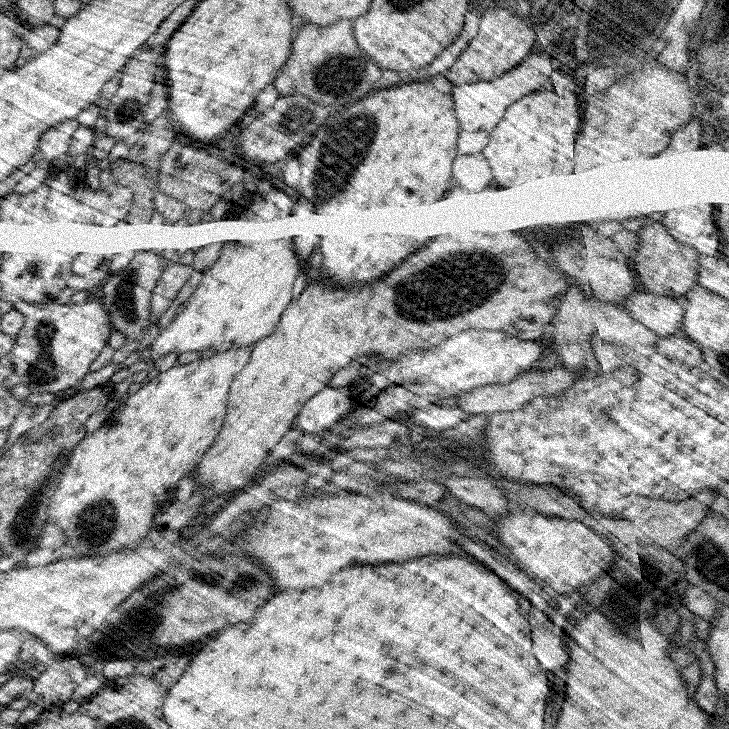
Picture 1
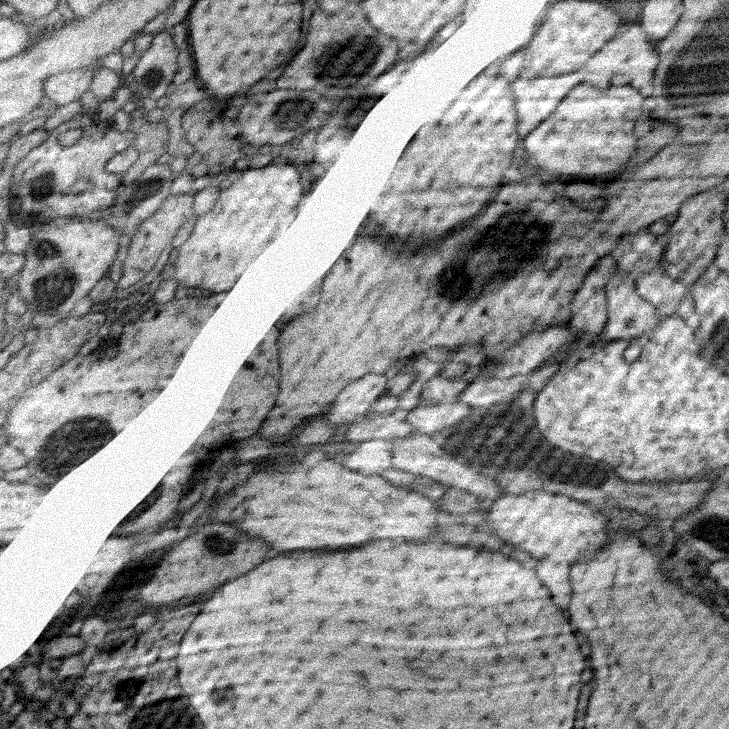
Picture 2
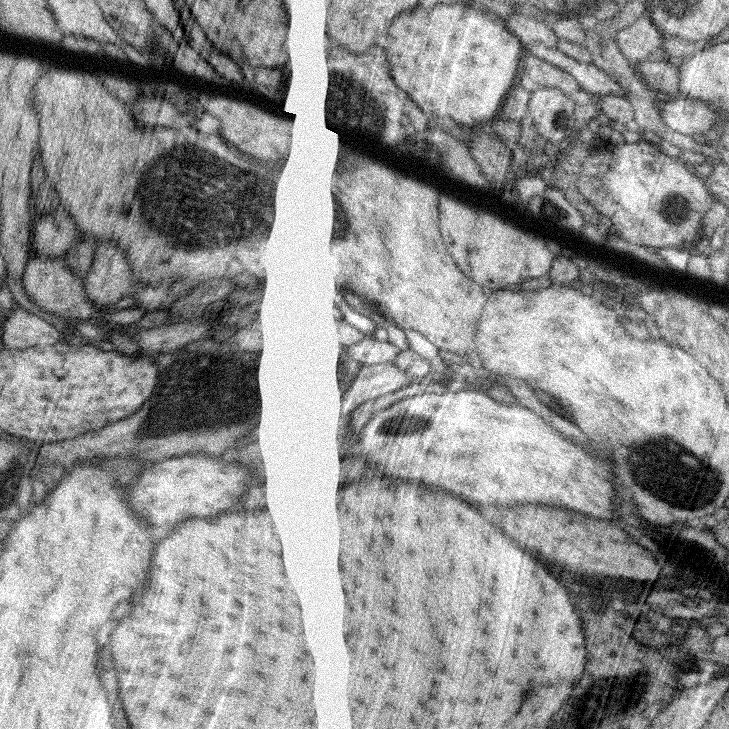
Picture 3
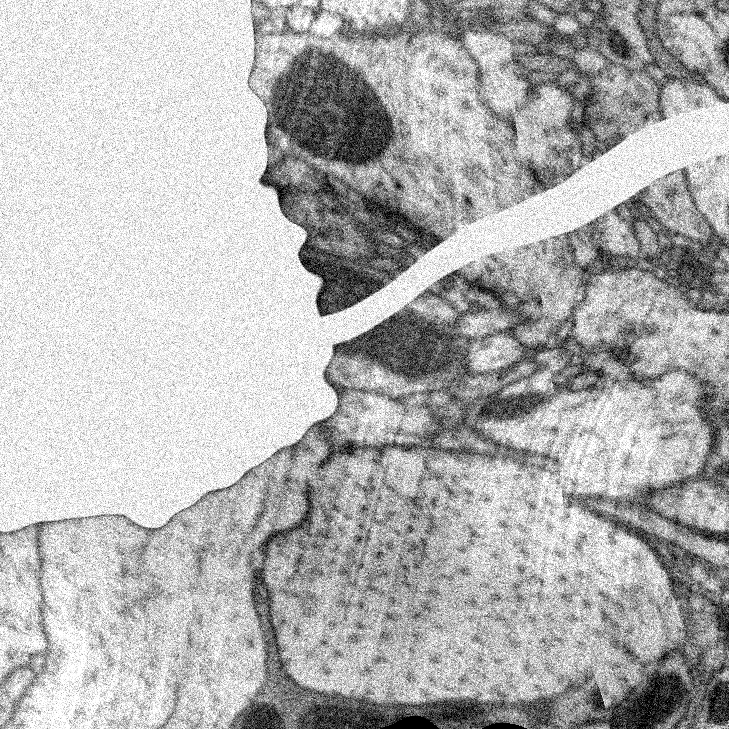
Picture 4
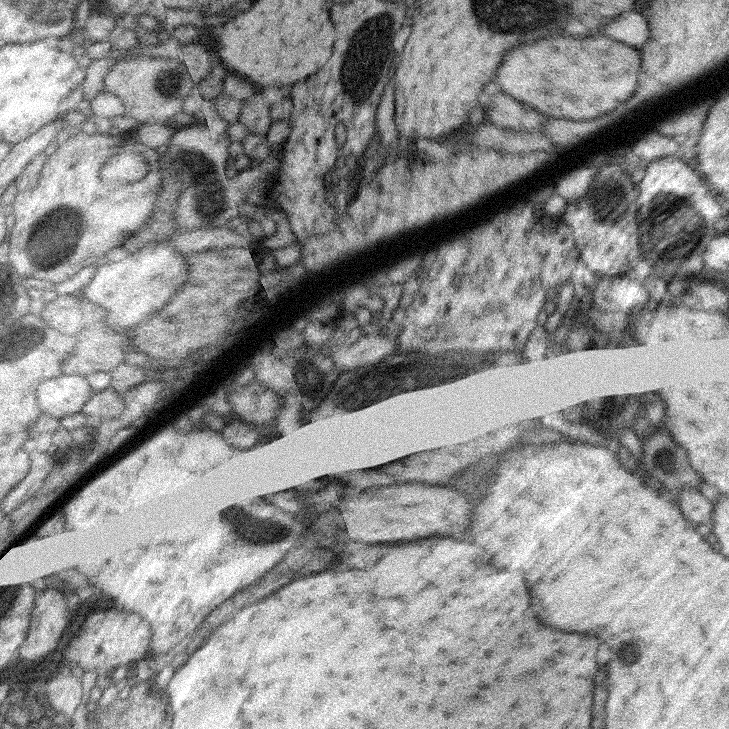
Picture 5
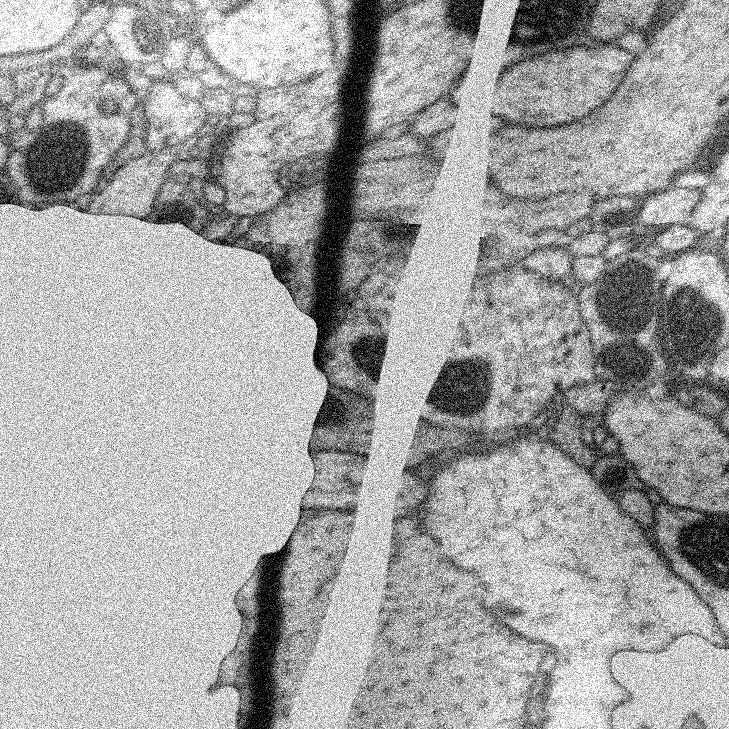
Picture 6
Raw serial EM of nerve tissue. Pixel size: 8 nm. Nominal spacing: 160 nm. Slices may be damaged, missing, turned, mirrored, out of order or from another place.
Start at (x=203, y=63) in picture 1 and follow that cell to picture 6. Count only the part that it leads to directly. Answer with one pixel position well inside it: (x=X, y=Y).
(x=278, y=41)

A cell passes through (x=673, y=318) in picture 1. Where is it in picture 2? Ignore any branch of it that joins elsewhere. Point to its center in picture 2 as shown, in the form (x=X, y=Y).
(x=666, y=293)

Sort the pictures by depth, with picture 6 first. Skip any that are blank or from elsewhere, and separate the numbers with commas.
6, 5, 4, 3, 2, 1

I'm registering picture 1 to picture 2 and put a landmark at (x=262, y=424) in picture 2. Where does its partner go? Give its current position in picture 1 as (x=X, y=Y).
(x=223, y=454)

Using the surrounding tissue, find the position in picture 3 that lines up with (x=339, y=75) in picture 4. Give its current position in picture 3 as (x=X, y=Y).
(x=234, y=173)

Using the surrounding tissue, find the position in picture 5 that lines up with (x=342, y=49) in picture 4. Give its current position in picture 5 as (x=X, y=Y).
(x=476, y=177)

